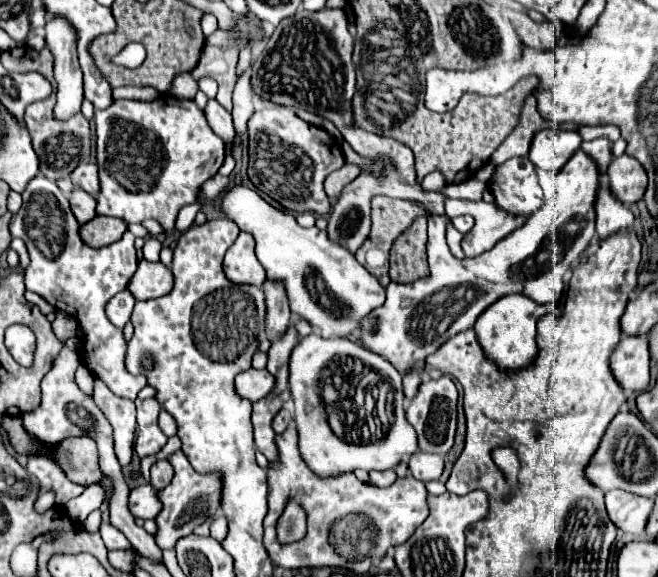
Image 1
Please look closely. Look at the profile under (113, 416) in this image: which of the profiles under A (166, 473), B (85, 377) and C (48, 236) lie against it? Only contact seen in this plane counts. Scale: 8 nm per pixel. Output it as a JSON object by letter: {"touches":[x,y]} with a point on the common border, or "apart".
{"A":"apart","B":{"touches":[93,386]},"C":{"touches":[112,391]}}

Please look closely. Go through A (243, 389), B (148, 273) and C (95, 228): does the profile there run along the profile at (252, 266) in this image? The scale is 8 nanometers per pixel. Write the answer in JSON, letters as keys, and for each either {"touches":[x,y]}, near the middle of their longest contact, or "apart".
{"A":"apart","B":"apart","C":"apart"}

